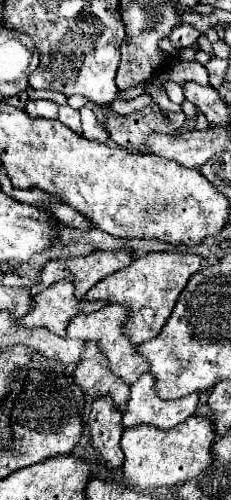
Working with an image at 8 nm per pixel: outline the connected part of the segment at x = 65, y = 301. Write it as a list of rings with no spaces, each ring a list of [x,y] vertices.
[[[58,280],[34,296],[34,308],[20,320],[22,326],[44,326],[58,336],[66,334],[66,324],[78,314],[90,314],[106,306],[104,300],[78,300],[68,280]]]

